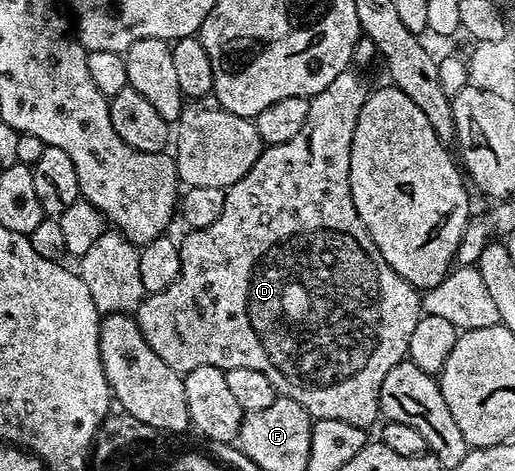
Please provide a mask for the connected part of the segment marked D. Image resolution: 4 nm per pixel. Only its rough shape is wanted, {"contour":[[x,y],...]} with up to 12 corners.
{"contour":[[354,69],[178,243],[138,328],[369,428],[419,288],[350,188]]}

